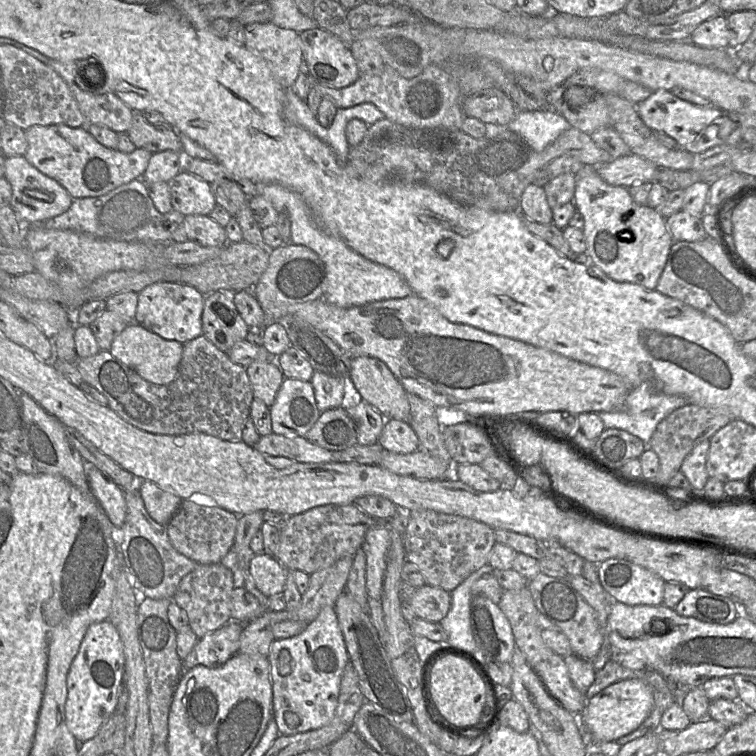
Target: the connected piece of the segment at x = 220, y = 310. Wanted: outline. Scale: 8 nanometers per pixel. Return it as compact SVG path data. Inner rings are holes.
M214 291L205 295L201 316L202 335L225 353L250 334L250 328L235 306L233 294Z

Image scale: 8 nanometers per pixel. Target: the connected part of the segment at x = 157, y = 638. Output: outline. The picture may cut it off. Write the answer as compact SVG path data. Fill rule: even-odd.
M173 599L145 600L138 607L138 638L145 663L148 683L149 717L152 729L152 742L155 745L166 745L168 737L168 716L176 686L184 673L182 660L176 650L177 631L172 627L167 611Z

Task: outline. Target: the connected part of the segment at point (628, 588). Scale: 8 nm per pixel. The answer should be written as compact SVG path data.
M609 558L598 564L599 582L614 601L626 605L663 604L665 581L626 559Z

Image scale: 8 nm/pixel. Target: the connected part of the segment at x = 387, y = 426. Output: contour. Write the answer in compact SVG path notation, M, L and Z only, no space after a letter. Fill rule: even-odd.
M393 418L386 419L378 444L389 452L399 454L412 453L420 448L410 424Z

